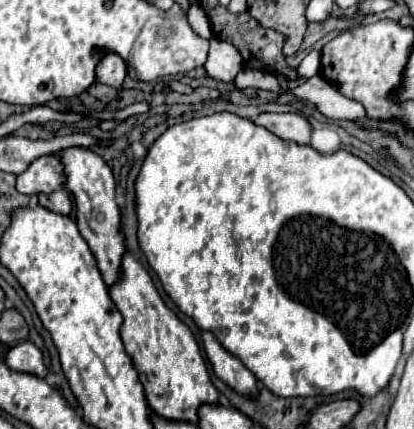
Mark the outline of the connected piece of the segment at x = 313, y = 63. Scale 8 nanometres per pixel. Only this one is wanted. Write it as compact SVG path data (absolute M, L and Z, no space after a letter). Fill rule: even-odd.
M312 50L312 52L300 62L300 66L296 68L296 74L298 74L298 78L308 80L308 78L312 78L312 76L318 74L318 68L320 68L320 52Z

